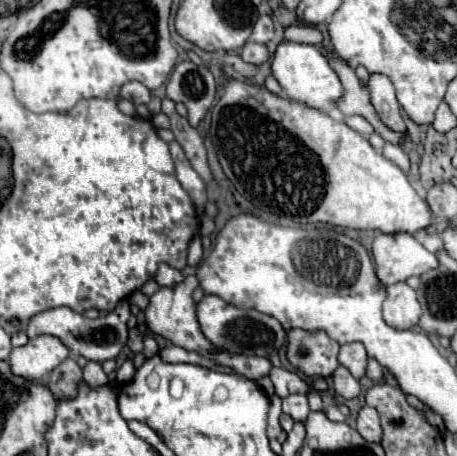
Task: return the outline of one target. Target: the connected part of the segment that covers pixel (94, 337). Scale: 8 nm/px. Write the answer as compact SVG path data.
M122 300L120 304L116 304L112 312L108 312L106 316L98 316L96 320L88 320L72 312L70 308L52 308L52 310L44 310L32 316L28 324L28 338L36 338L40 334L60 336L60 340L64 340L64 344L68 344L68 348L72 348L76 356L84 356L96 362L114 360L120 354L120 350L126 346L126 340L128 340L128 324L126 324L128 316L130 316L130 306L126 300Z

